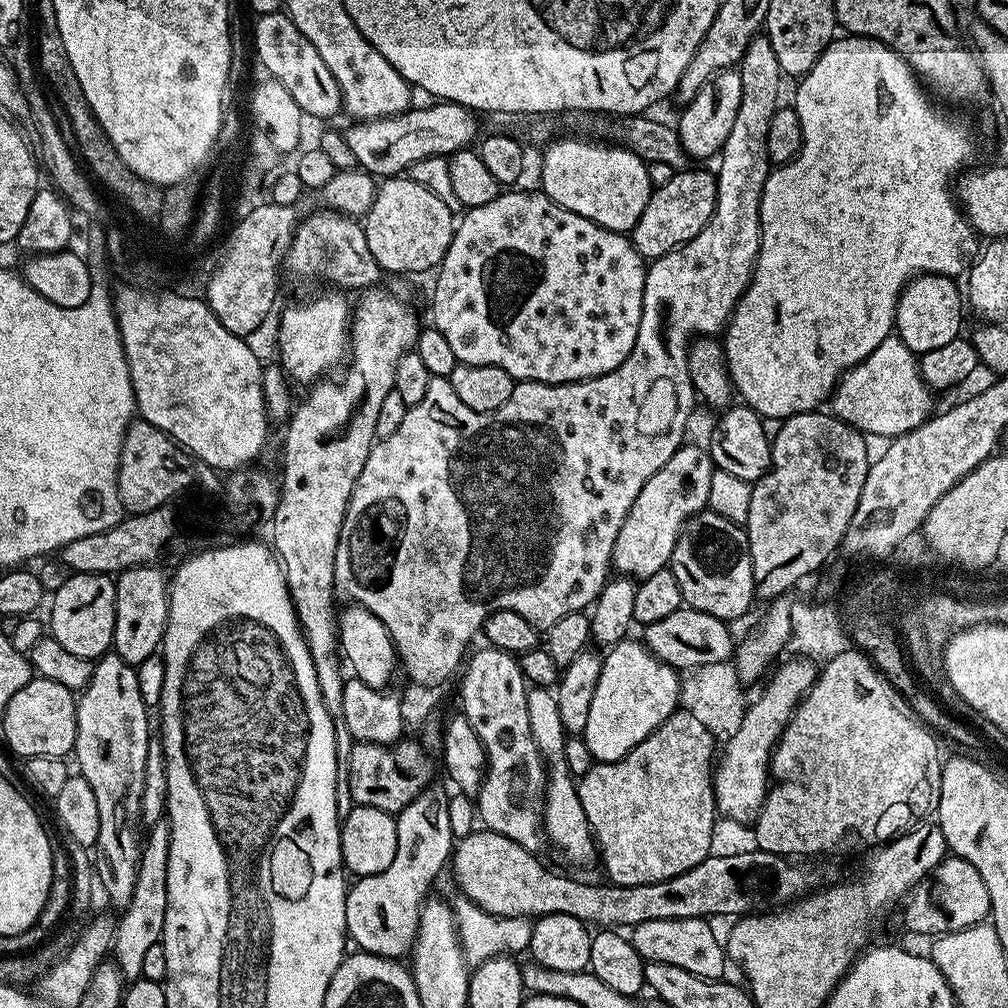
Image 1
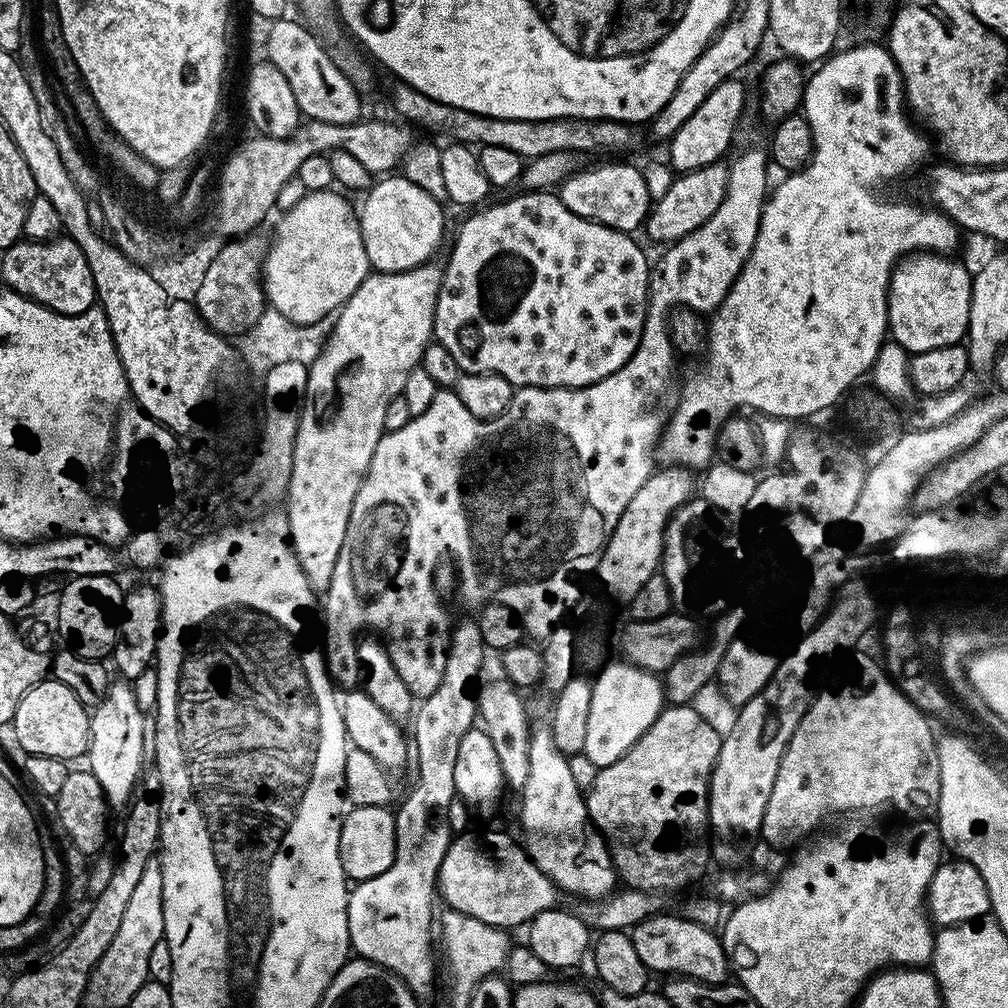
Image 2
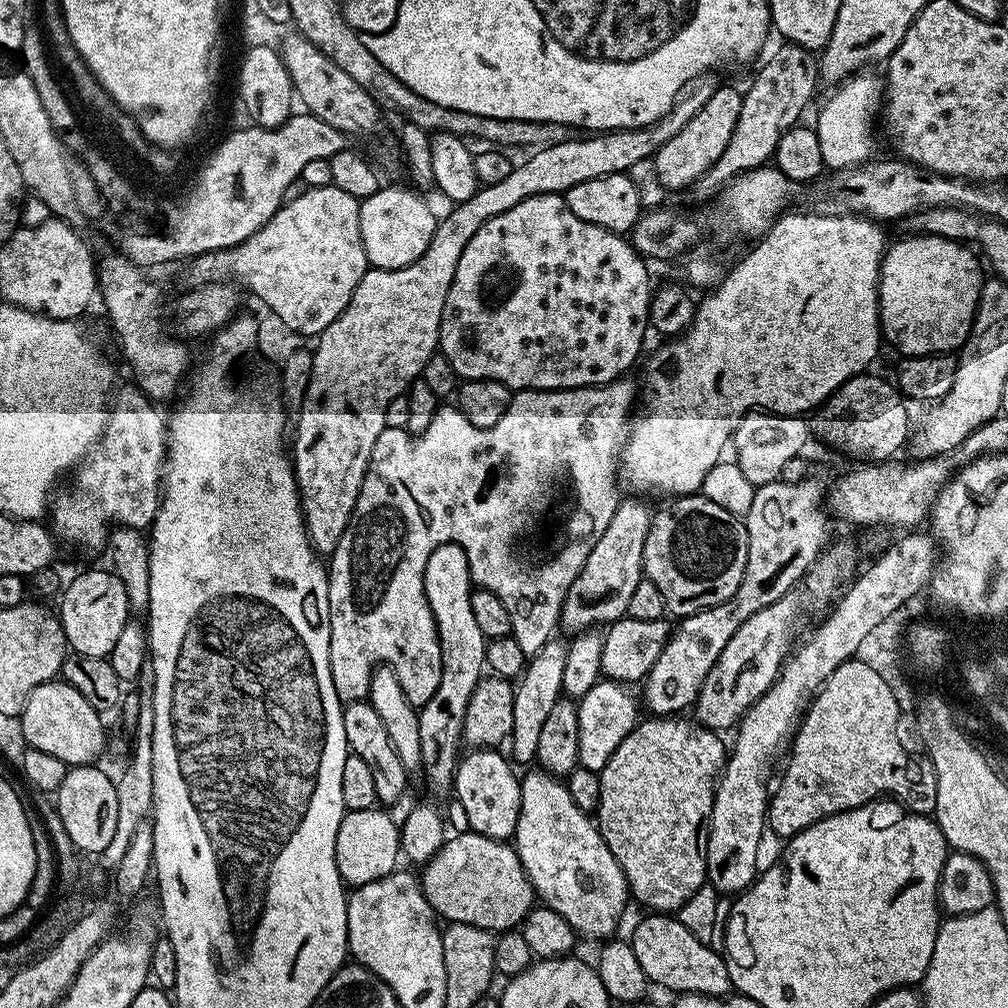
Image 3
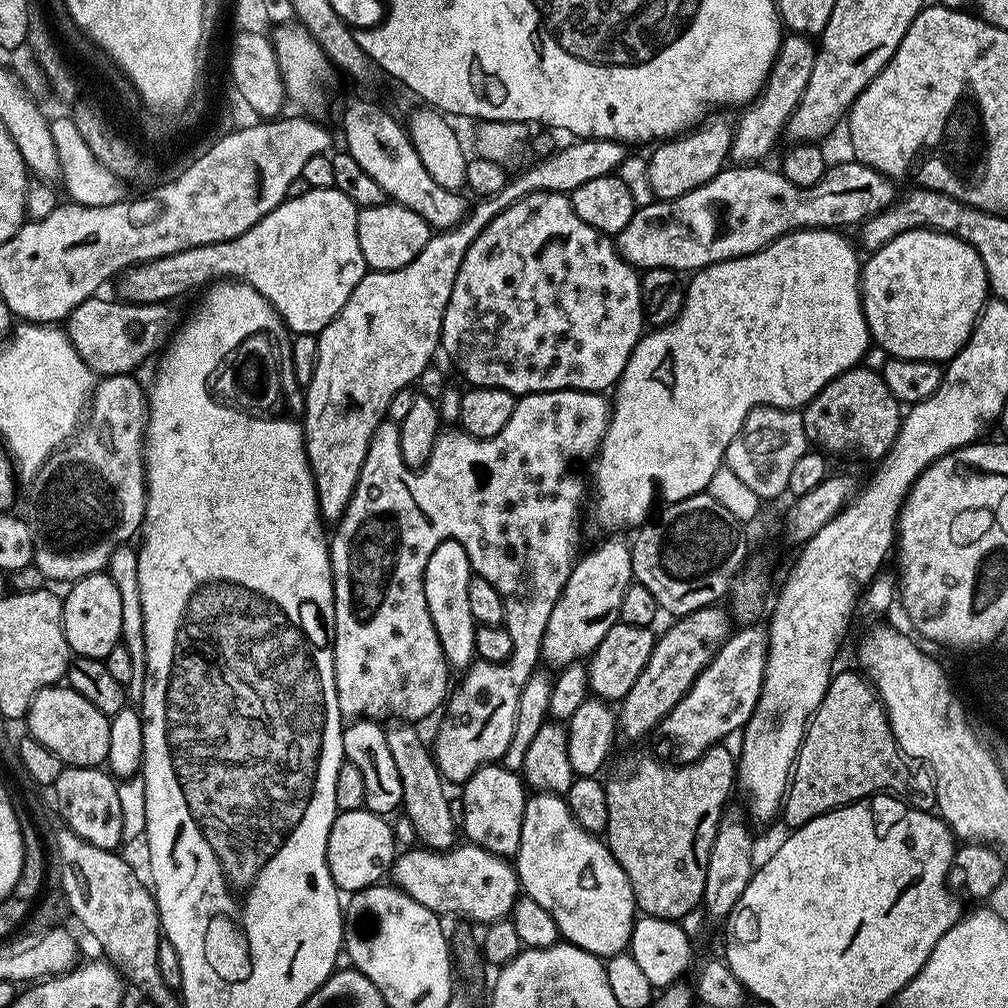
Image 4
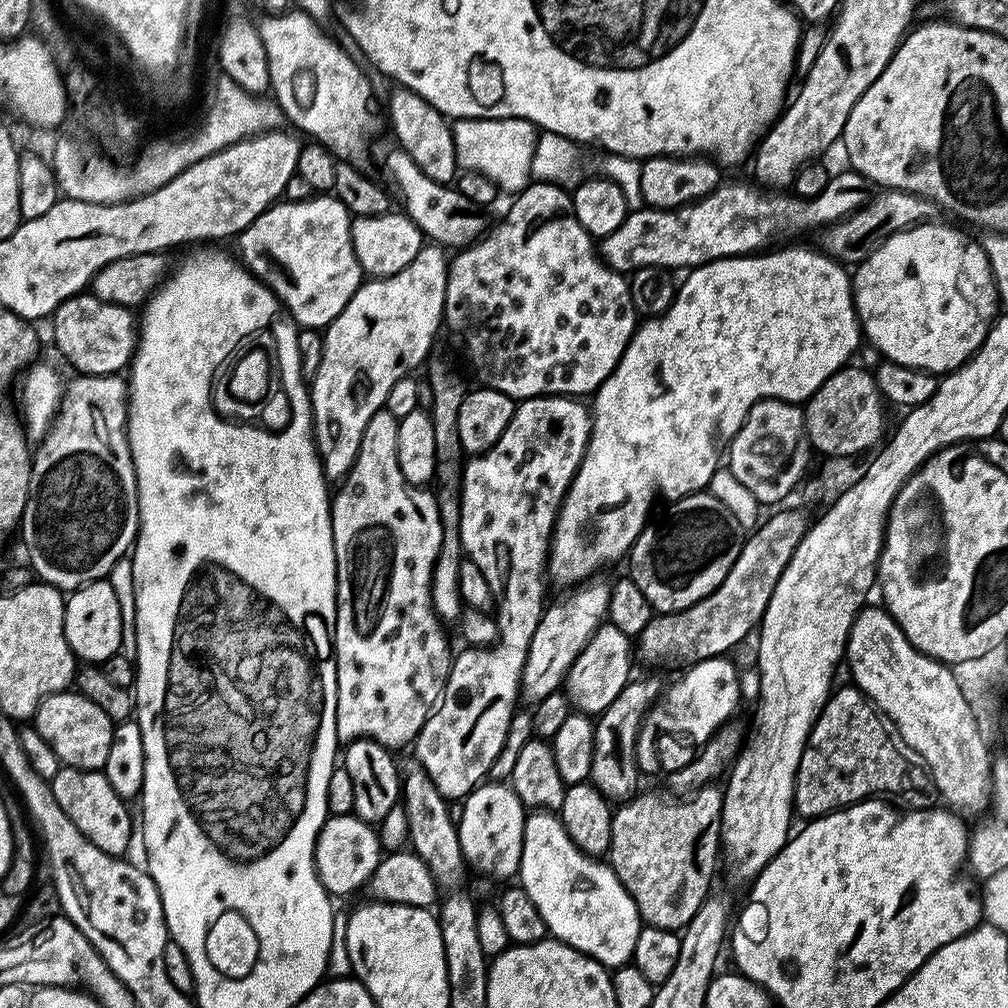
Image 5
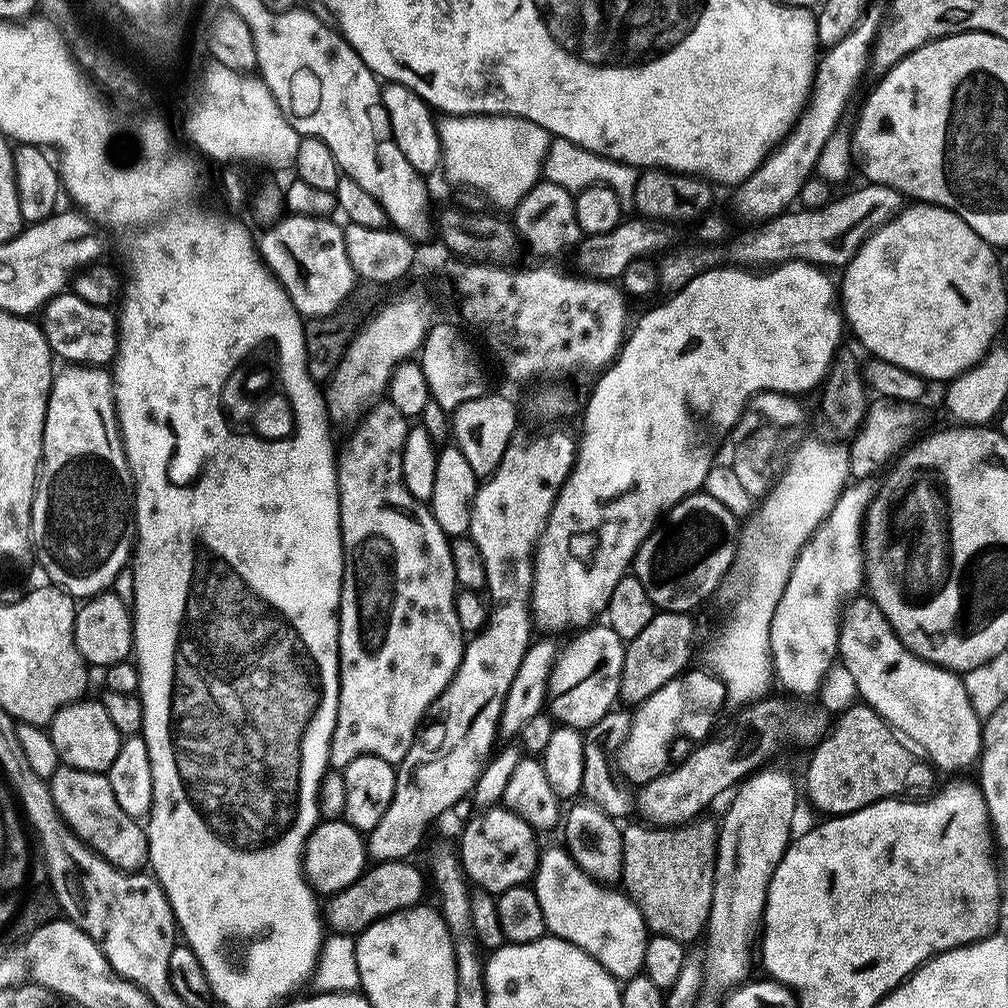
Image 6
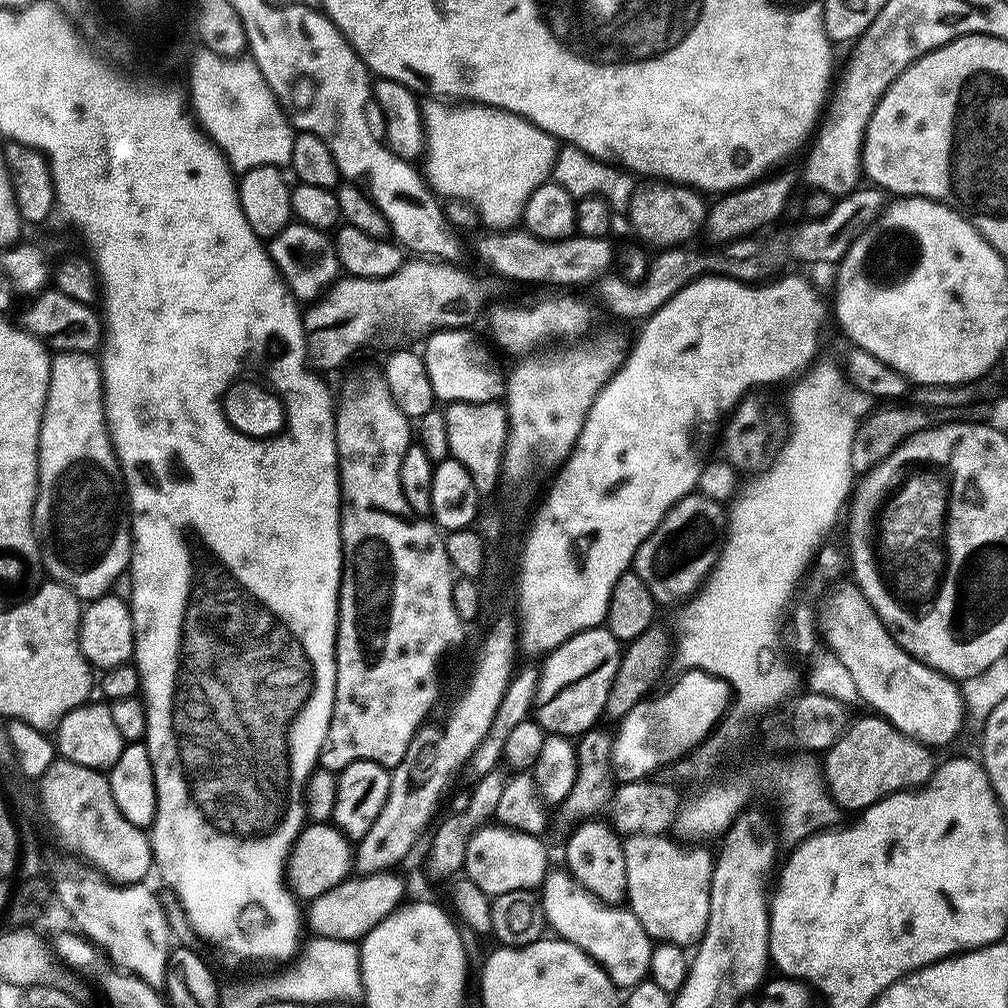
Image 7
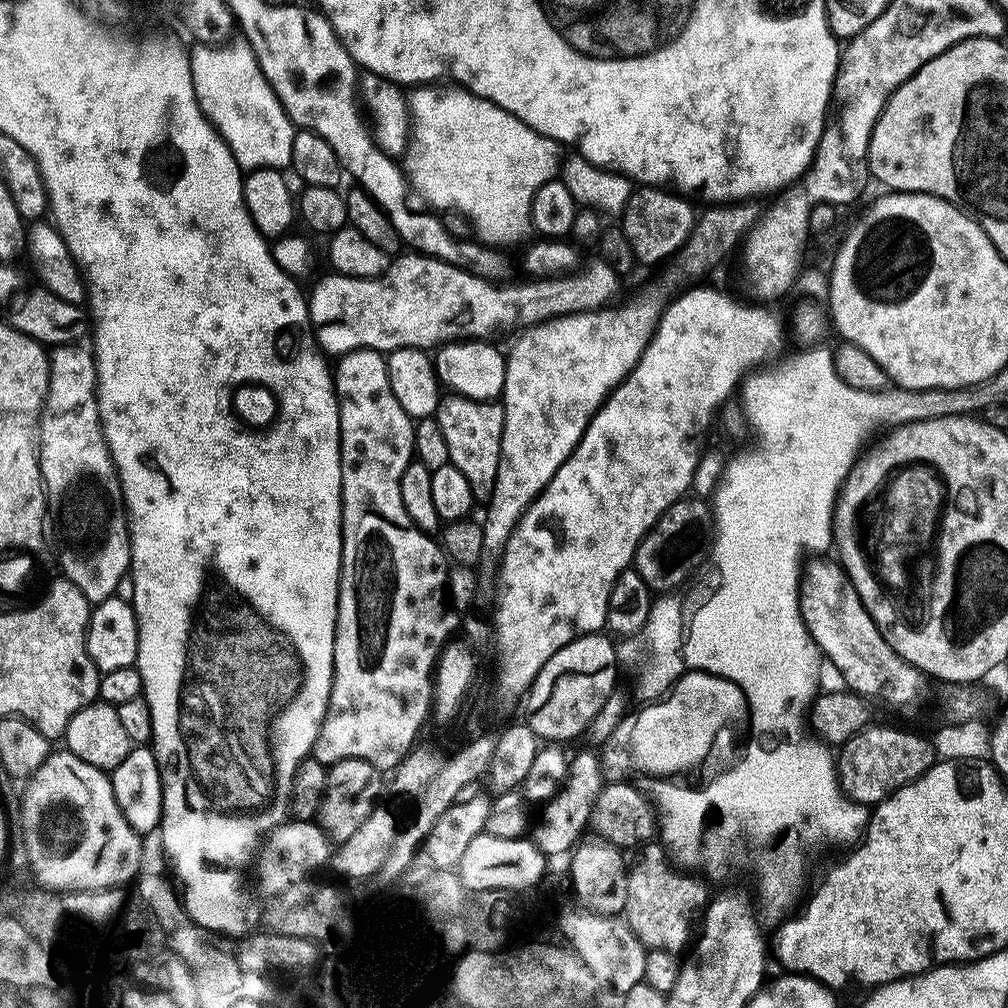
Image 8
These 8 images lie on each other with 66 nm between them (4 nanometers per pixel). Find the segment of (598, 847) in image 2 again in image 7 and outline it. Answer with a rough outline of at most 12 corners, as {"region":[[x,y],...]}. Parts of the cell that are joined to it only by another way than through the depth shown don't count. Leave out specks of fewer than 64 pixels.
{"region":[[546,871],[547,927],[617,989],[649,975],[654,942],[631,908]]}

